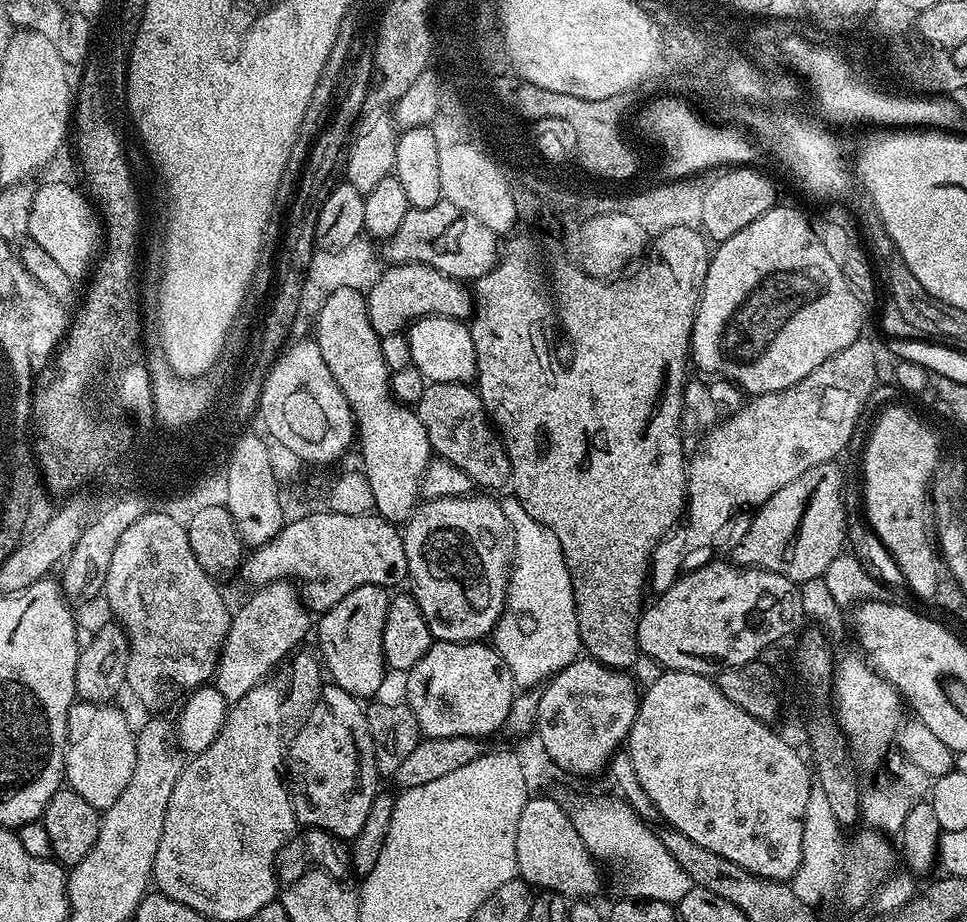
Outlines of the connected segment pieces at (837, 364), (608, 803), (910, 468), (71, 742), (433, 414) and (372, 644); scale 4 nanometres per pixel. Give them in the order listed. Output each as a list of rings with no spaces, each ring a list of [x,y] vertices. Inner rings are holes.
[[[867,338],[855,340],[850,346],[846,346],[842,350],[838,350],[838,354],[834,354],[830,358],[826,358],[826,362],[822,362],[822,366],[818,366],[814,370],[810,370],[810,374],[806,374],[806,378],[802,378],[802,382],[798,382],[794,386],[790,386],[786,390],[778,390],[770,394],[762,394],[761,396],[753,396],[744,404],[724,425],[713,427],[704,440],[697,446],[695,452],[691,453],[690,459],[686,464],[688,474],[688,490],[686,493],[686,520],[688,516],[688,524],[681,523],[679,527],[668,533],[663,540],[657,543],[652,549],[650,563],[648,566],[647,583],[650,585],[653,593],[659,594],[670,590],[670,586],[674,586],[674,582],[679,580],[686,572],[691,572],[694,568],[701,568],[702,565],[709,563],[713,559],[714,554],[720,554],[723,548],[728,550],[735,549],[736,543],[741,540],[748,529],[748,520],[740,517],[740,508],[755,509],[771,498],[778,490],[782,490],[782,486],[786,486],[786,482],[794,482],[794,478],[798,478],[798,474],[806,474],[806,470],[810,470],[819,464],[827,464],[835,461],[836,455],[848,448],[852,443],[852,435],[854,434],[854,424],[861,420],[865,415],[864,403],[868,400],[868,395],[872,392],[872,387],[876,384],[876,348]]]
[[[572,796],[566,800],[566,811],[578,838],[594,858],[613,856],[624,867],[628,877],[624,888],[629,897],[656,900],[673,906],[689,893],[694,885],[690,874],[679,866],[670,850],[662,846],[659,835],[623,799],[611,800],[608,796]]]
[[[888,408],[875,417],[880,428],[874,429],[874,439],[870,445],[862,448],[864,454],[864,512],[867,524],[884,544],[894,562],[899,566],[907,590],[922,599],[931,601],[935,594],[937,565],[939,563],[937,545],[933,537],[928,537],[930,522],[921,514],[922,485],[928,477],[930,461],[936,460],[935,447],[928,433],[920,428],[920,416],[911,416],[904,408]]]
[[[75,701],[67,716],[68,748],[64,754],[67,785],[103,810],[117,801],[129,784],[137,760],[136,738],[123,712],[115,705],[95,701]]]
[[[429,383],[424,389],[422,398],[415,404],[414,410],[418,414],[422,426],[426,426],[426,434],[430,438],[430,446],[439,459],[458,466],[458,470],[462,470],[472,479],[473,485],[480,487],[481,484],[484,487],[481,489],[507,489],[509,487],[512,478],[512,467],[510,466],[508,451],[504,449],[504,441],[500,439],[492,421],[489,420],[488,411],[485,410],[482,398],[475,387],[468,384]]]
[[[371,584],[370,586],[358,586],[358,590],[350,590],[342,602],[335,604],[330,611],[323,613],[319,617],[320,625],[315,625],[314,636],[320,639],[320,652],[323,667],[332,675],[331,683],[337,688],[346,690],[351,696],[365,698],[372,696],[384,684],[384,672],[386,665],[384,662],[384,647],[382,646],[382,634],[384,633],[384,623],[388,613],[388,601],[390,599],[389,589],[379,588]]]

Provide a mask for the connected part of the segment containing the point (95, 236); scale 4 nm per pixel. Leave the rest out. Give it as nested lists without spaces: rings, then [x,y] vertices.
[[[48,180],[40,189],[37,187],[32,193],[28,236],[38,242],[38,246],[42,246],[42,250],[46,250],[50,258],[54,258],[54,262],[58,262],[60,269],[70,279],[80,282],[84,275],[84,279],[89,275],[93,267],[94,257],[102,240],[102,228],[97,223],[98,216],[89,197],[77,188],[64,180]]]

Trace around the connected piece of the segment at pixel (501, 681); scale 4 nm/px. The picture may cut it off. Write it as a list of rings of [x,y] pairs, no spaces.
[[[445,640],[433,642],[428,647],[427,654],[414,667],[408,669],[406,703],[411,708],[414,718],[418,718],[418,726],[425,737],[475,736],[485,738],[484,736],[507,725],[512,700],[518,693],[518,685],[512,678],[508,664],[497,654],[495,647],[488,645],[487,648],[486,645],[487,643],[484,642],[471,644],[451,644]]]

